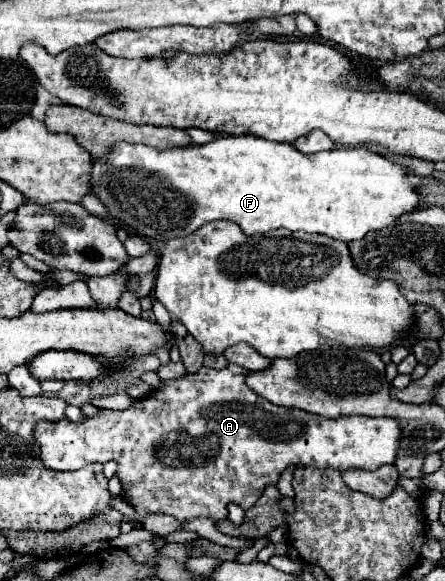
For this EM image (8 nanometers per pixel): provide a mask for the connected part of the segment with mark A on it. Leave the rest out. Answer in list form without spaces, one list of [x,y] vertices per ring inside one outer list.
[[[228,365],[226,369],[202,367],[198,373],[186,373],[180,379],[170,379],[152,391],[144,399],[132,401],[124,411],[100,411],[94,417],[84,415],[80,423],[60,419],[56,423],[38,421],[34,425],[34,439],[38,445],[38,457],[44,469],[50,471],[76,471],[88,463],[116,461],[116,477],[122,485],[122,497],[136,511],[140,523],[146,513],[172,515],[178,523],[210,517],[222,521],[228,517],[228,505],[236,503],[244,511],[258,501],[260,493],[268,485],[276,485],[282,471],[290,465],[316,465],[332,467],[338,471],[364,469],[374,471],[382,465],[392,465],[400,447],[400,427],[388,417],[340,417],[324,419],[314,413],[300,411],[300,433],[286,433],[282,419],[294,419],[294,409],[282,409],[252,393],[246,387],[244,377],[248,371],[240,365]]]

